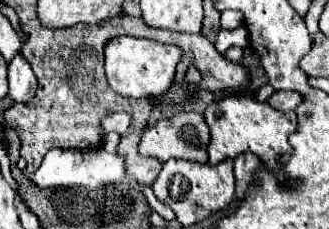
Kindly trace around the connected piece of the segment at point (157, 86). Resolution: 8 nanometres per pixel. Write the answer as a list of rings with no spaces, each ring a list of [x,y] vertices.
[[[113,37],[105,45],[105,73],[111,89],[123,97],[139,99],[163,93],[175,79],[175,67],[181,51],[175,45],[163,45],[139,37]]]

